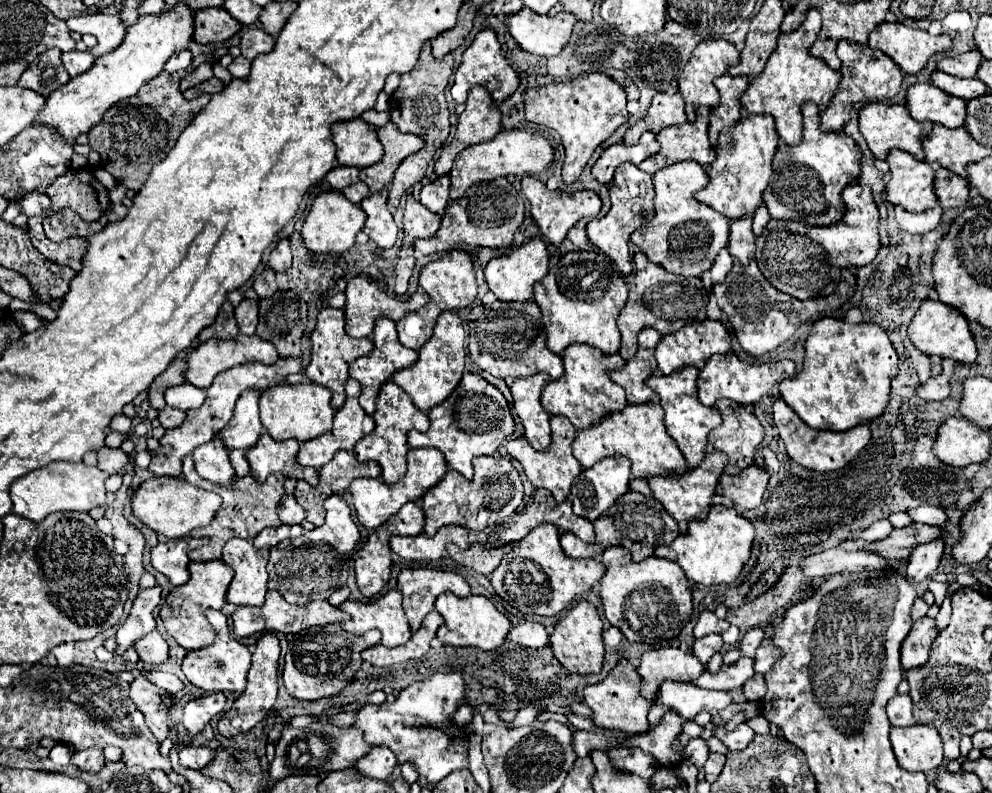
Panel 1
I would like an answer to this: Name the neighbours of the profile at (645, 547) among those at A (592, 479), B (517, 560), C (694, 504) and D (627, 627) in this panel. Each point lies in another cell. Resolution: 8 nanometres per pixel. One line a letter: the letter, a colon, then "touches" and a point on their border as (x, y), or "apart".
A: touches (615, 501)
B: touches (572, 557)
C: touches (664, 508)
D: touches (628, 550)

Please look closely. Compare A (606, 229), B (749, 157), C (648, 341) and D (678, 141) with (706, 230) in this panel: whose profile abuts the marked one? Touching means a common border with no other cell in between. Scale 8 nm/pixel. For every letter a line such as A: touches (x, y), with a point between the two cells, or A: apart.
A: touches (653, 209)
B: touches (706, 203)
C: apart
D: touches (679, 162)

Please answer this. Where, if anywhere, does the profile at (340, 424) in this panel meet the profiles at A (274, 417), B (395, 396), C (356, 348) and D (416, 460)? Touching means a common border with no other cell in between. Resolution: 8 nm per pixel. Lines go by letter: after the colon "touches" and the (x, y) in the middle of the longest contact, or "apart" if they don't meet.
A: touches (323, 432)
B: touches (367, 434)
C: touches (345, 394)
D: apart

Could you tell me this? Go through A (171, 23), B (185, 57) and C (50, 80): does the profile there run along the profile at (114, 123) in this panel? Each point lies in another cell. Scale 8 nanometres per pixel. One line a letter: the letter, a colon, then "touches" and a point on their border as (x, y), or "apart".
A: touches (107, 110)
B: touches (171, 72)
C: apart

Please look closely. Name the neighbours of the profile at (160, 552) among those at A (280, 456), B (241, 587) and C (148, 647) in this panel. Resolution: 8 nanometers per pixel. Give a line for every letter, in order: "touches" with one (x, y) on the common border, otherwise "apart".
A: apart
B: apart
C: apart

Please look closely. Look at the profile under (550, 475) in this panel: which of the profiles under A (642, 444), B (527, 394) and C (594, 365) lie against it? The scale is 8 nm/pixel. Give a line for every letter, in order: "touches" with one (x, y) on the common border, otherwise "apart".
A: touches (572, 452)
B: touches (549, 442)
C: touches (567, 419)

